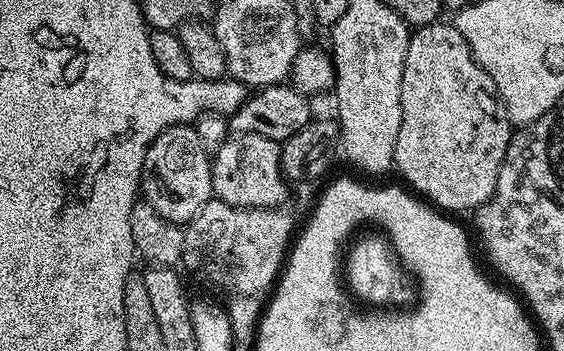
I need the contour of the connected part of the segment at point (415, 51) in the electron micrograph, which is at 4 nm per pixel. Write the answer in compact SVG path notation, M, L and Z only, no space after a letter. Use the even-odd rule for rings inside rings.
M444 23L425 24L417 27L411 33L408 49L406 50L406 62L402 70L402 102L400 103L402 106L402 126L398 130L398 142L394 146L394 168L397 173L400 171L404 175L405 182L403 181L403 183L413 193L419 194L425 201L431 202L437 209L443 210L448 214L468 211L468 213L471 213L473 210L481 208L491 198L498 186L498 170L502 170L502 162L506 158L506 150L512 141L514 125L504 108L503 102L500 101L500 95L496 93L496 87L490 78L490 74L486 74L486 70L482 70L478 66L478 62L470 50L466 38L462 38L462 34L458 34L455 23Z

